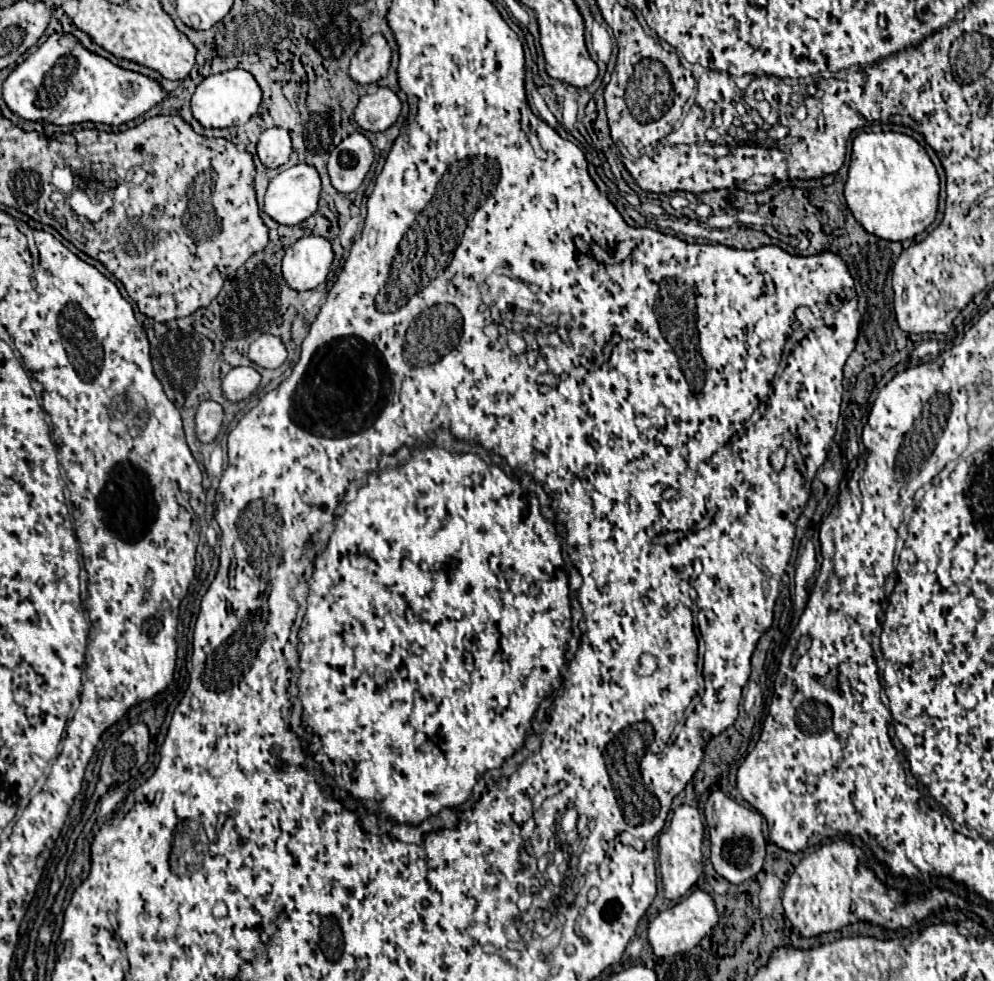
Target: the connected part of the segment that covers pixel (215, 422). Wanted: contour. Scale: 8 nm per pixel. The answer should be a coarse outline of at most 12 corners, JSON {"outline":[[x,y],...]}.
{"outline":[[206,400],[196,412],[196,436],[212,442],[224,422],[218,402]]}

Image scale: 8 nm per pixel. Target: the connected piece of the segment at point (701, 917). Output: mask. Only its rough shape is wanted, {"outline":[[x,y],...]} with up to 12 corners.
{"outline":[[694,890],[648,926],[656,956],[692,950],[714,926],[710,894]]}

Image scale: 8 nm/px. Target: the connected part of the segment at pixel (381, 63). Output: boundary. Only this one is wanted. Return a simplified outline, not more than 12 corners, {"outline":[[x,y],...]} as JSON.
{"outline":[[374,34],[350,62],[358,84],[388,74],[392,50]]}

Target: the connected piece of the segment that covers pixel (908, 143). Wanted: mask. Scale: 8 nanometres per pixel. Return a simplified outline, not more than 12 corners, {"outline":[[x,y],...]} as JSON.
{"outline":[[898,132],[854,138],[844,196],[866,232],[914,238],[938,172]]}

